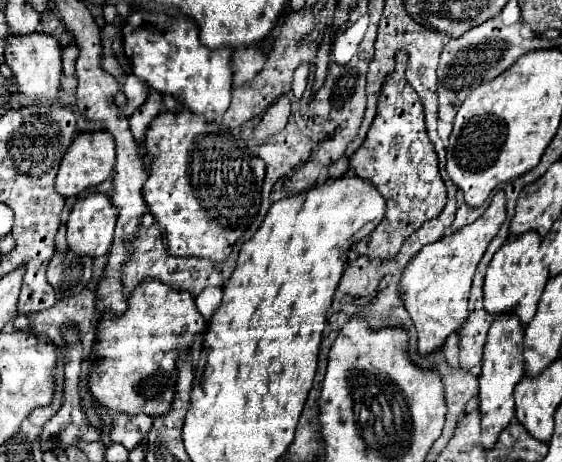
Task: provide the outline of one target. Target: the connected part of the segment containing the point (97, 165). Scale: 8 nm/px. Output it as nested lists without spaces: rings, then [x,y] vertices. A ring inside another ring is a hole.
[[[97,130],[97,132],[83,132],[77,138],[73,138],[71,146],[67,148],[63,160],[61,160],[61,168],[57,172],[57,184],[55,190],[63,196],[79,196],[83,190],[87,190],[89,186],[99,186],[101,182],[105,182],[113,170],[115,164],[115,144],[113,144],[113,136],[109,136],[109,132],[105,130]]]

